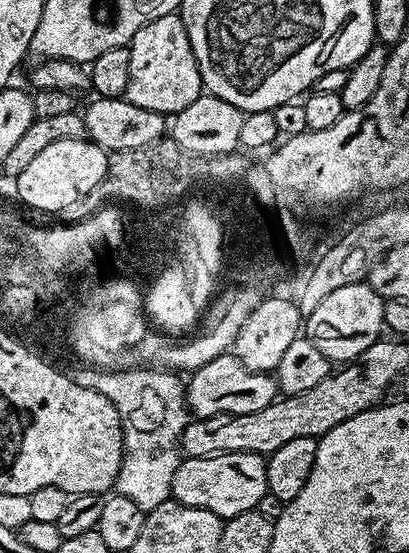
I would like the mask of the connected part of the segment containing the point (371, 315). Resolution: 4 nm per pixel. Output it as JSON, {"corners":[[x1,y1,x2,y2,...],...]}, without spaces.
{"corners":[[359,282,340,286,333,294,328,294,316,310,312,310,304,320,304,335,311,340,331,362,349,362,368,350,384,332,384,306,386,301,369,283]]}

